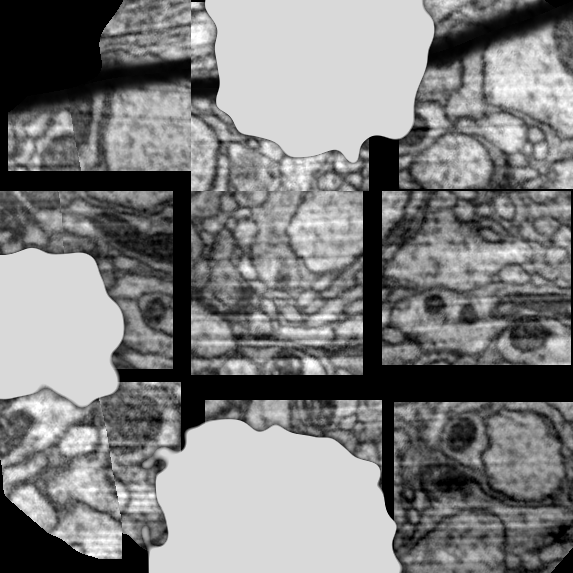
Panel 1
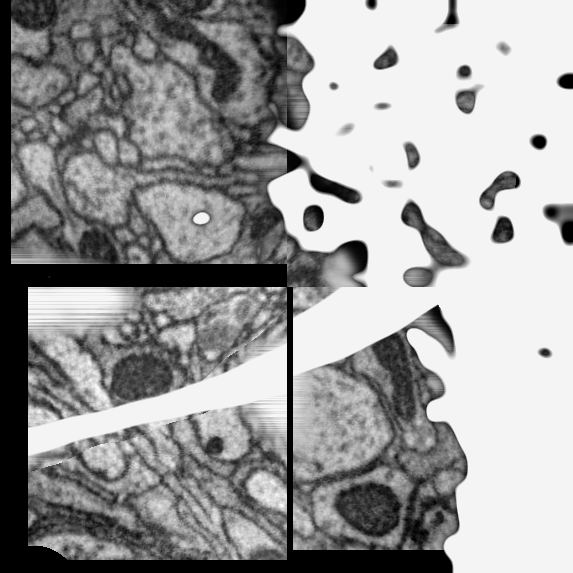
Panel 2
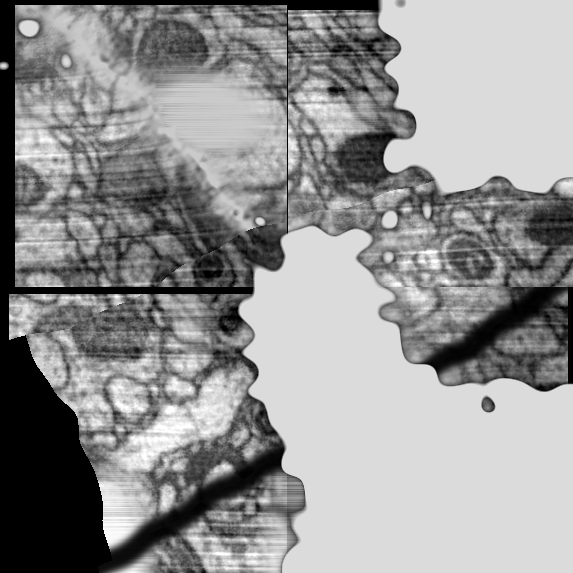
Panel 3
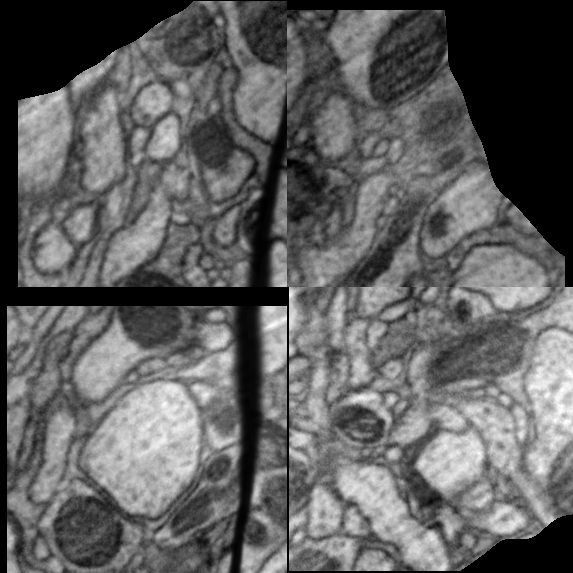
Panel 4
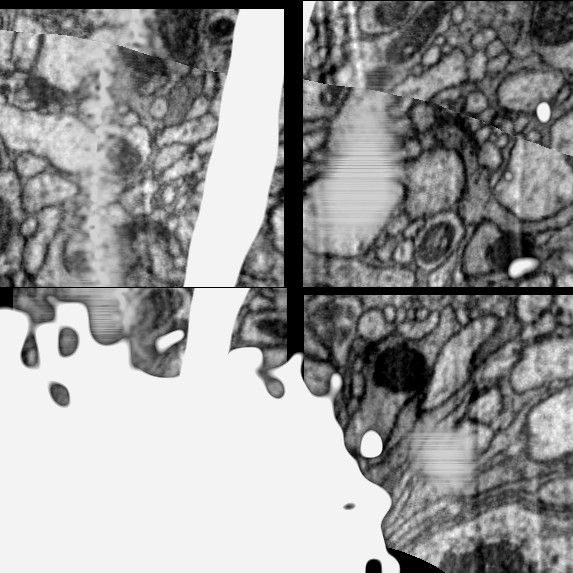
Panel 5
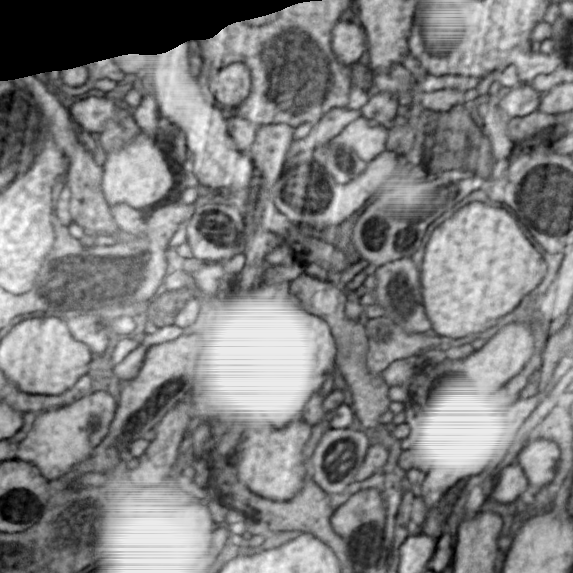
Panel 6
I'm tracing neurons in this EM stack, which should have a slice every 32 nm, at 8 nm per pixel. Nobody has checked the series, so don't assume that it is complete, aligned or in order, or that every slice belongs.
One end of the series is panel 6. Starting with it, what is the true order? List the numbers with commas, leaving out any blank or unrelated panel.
6, 4, 5, 3, 1, 2

